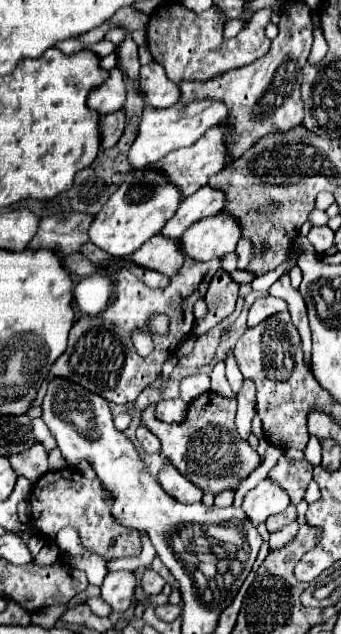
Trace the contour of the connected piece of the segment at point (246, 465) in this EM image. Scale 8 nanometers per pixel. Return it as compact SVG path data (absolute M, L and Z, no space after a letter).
M205 393L189 405L187 421L183 425L161 423L155 417L155 405L149 405L149 409L143 413L143 425L153 429L153 433L161 439L161 451L183 477L187 477L199 489L217 495L225 489L237 491L241 481L245 481L261 463L257 451L253 451L251 445L239 437L235 427L235 413L235 399L227 399L217 393Z

